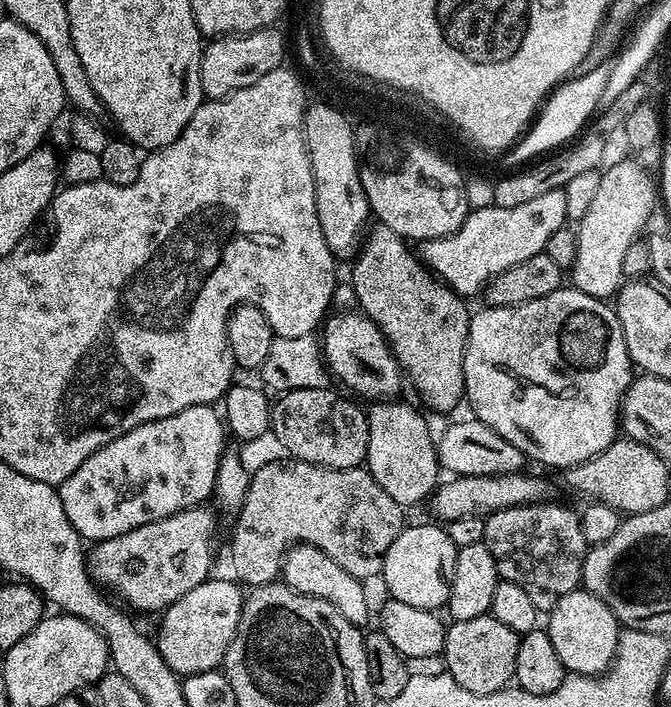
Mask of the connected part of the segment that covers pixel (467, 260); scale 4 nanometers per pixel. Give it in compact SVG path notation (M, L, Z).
M563 188L546 190L539 198L522 202L522 206L477 208L469 211L464 225L454 234L423 241L422 259L458 295L479 297L502 270L510 270L510 266L518 266L518 262L526 262L526 258L543 252L546 242L550 242L550 234L565 227L567 220Z

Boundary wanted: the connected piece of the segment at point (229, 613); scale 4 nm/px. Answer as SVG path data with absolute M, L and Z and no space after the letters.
M204 580L194 586L190 594L182 594L182 598L165 608L159 617L160 633L154 636L156 649L177 676L183 678L211 668L219 669L223 665L226 650L240 625L246 599L245 589L229 580Z

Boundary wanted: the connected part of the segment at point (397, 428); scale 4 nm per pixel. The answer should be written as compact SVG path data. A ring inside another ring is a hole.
M389 398L373 403L367 409L370 442L366 467L369 474L402 506L420 504L429 499L442 480L440 460L436 457L434 432L424 421L425 413L412 404L403 404L400 398Z

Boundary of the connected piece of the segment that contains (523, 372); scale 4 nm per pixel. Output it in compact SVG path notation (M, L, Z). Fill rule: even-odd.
M561 286L554 294L546 294L546 298L534 298L530 302L505 308L484 306L481 309L481 312L471 313L464 359L464 394L467 403L472 403L471 415L475 419L481 420L486 426L502 434L506 442L518 446L518 450L522 450L522 454L529 461L537 460L540 464L549 464L550 467L560 470L567 470L575 464L594 458L618 439L618 429L621 427L620 403L624 401L626 390L634 379L634 365L628 353L626 338L622 334L620 319L611 303L594 298L590 294L582 294L582 290L577 288Z

